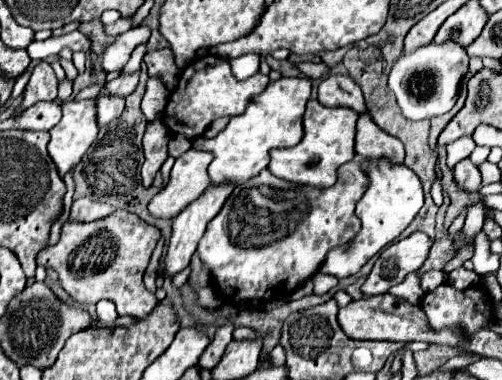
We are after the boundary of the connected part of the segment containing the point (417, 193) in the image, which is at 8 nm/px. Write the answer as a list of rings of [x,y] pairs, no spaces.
[[[385,159],[373,161],[371,165],[365,165],[365,173],[369,177],[369,189],[365,191],[365,195],[361,197],[361,201],[357,203],[357,209],[355,209],[357,217],[361,217],[361,223],[363,223],[361,231],[347,243],[331,249],[325,257],[325,261],[321,263],[319,273],[333,275],[337,279],[355,275],[377,251],[381,251],[383,247],[393,243],[405,231],[405,227],[413,221],[417,211],[423,207],[421,183],[415,177],[415,173],[411,169],[407,169],[403,163],[393,165]]]

